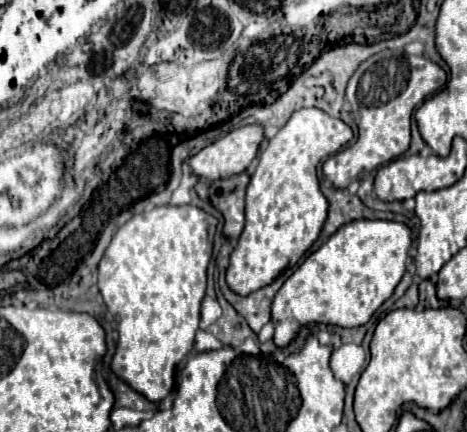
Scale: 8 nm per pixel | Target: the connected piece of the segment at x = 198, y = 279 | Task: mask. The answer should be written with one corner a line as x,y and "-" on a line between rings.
191,204
187,206
157,206
151,212
135,214
113,236
99,262
99,292
117,318
119,342
113,356
113,372
133,390
151,402
161,402
175,386
177,364
193,350
195,334
201,320
201,302
207,286
207,266
213,254
213,236
209,234
207,214

